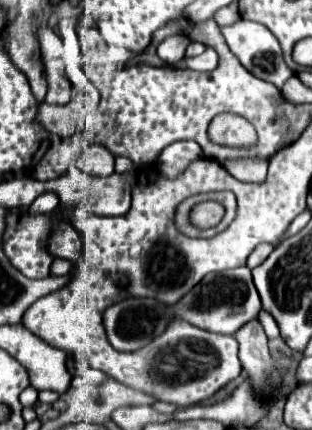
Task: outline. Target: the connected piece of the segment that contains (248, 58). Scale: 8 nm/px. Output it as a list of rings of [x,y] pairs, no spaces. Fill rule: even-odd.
[[[237,21],[229,27],[221,27],[221,35],[225,37],[231,53],[241,61],[241,65],[253,73],[257,79],[263,79],[271,85],[275,85],[277,89],[281,89],[295,73],[287,67],[287,63],[283,61],[283,51],[281,45],[277,41],[277,37],[261,23],[253,23],[253,21]]]

